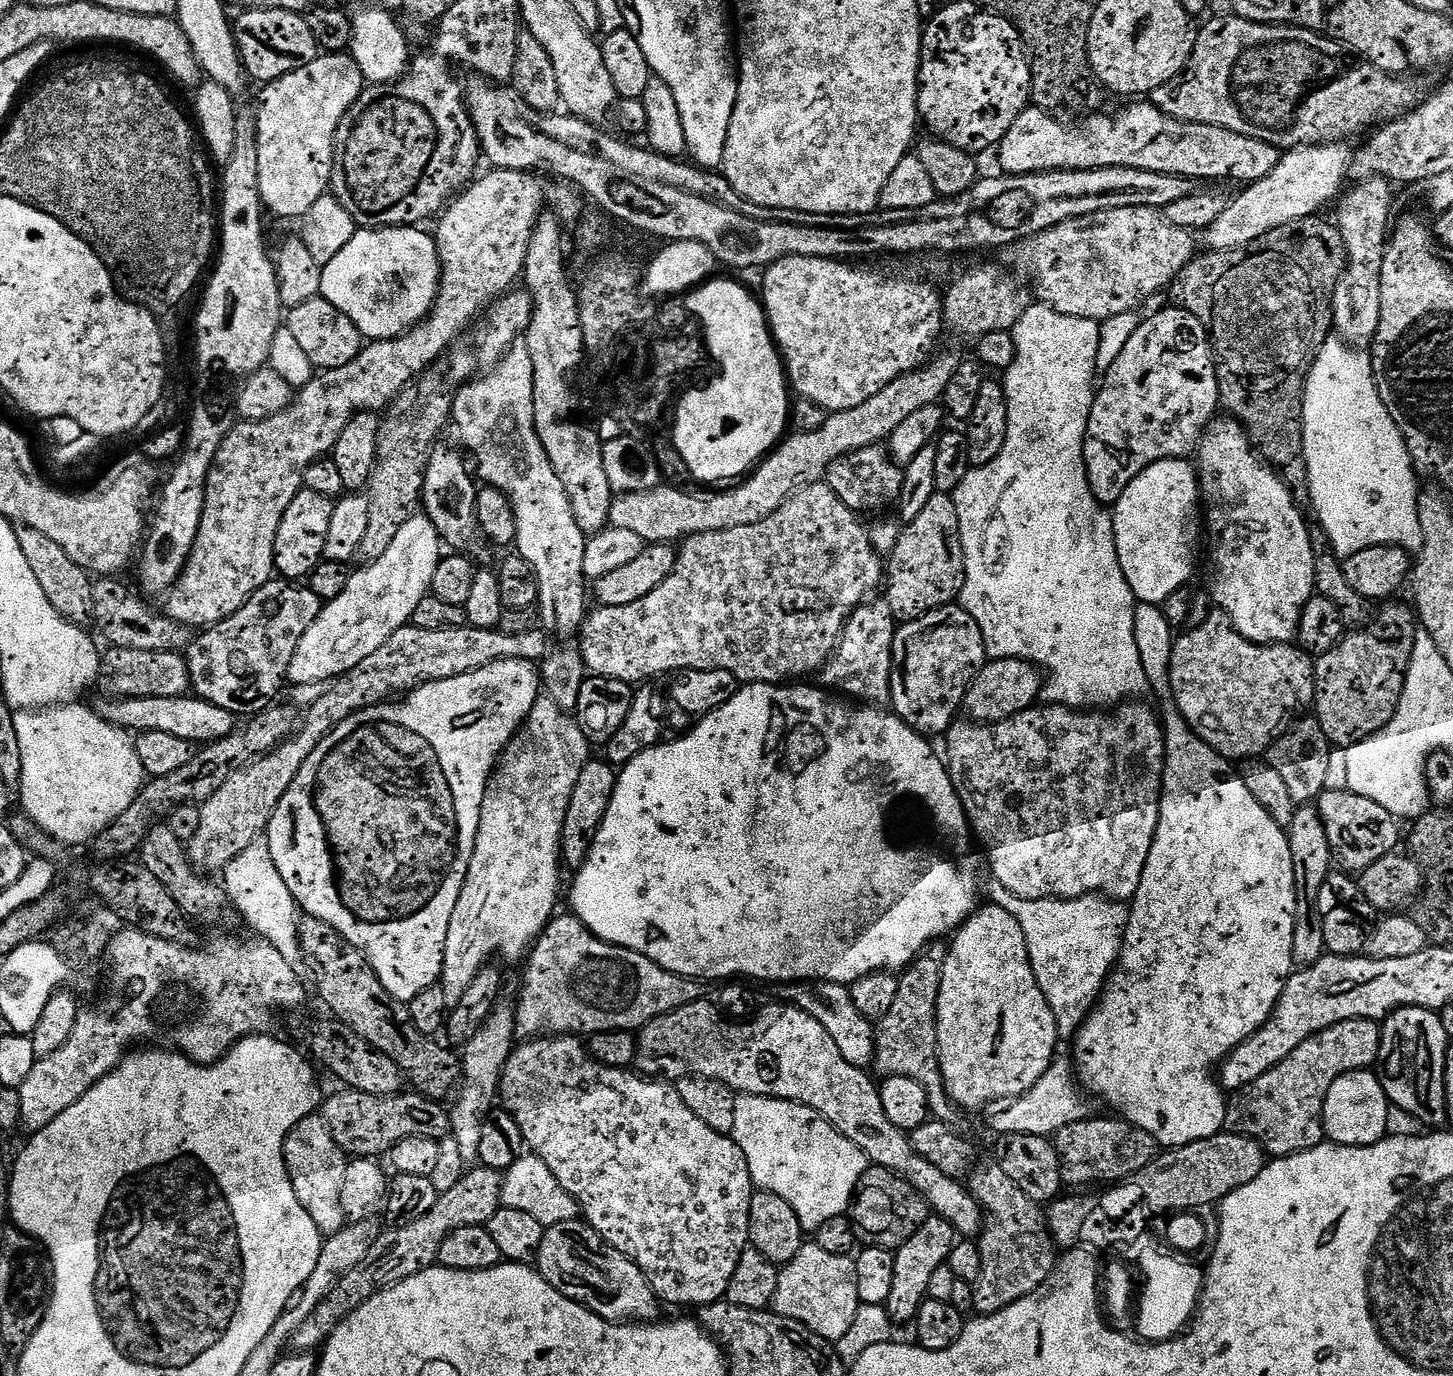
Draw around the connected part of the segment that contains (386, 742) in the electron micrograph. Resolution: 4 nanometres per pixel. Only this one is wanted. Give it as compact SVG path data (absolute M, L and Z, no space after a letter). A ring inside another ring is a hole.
M499 660L490 666L482 666L478 670L462 674L458 678L446 678L423 684L422 687L407 693L401 699L404 700L401 704L385 702L374 708L364 708L361 712L355 712L350 718L346 718L325 740L318 742L314 754L310 754L310 758L306 758L306 762L302 762L302 770L298 770L298 778L294 778L294 782L290 782L290 790L286 790L282 802L278 802L268 823L266 839L270 846L270 854L274 858L274 866L278 866L278 874L282 874L282 882L286 882L297 905L307 915L329 924L347 944L354 945L368 959L368 965L376 971L376 977L380 979L387 992L389 992L390 986L396 986L400 982L400 976L404 976L404 968L408 964L408 962L396 962L396 952L406 952L408 944L414 944L414 940L418 940L418 936L412 936L414 934L412 922L414 920L450 920L450 914L454 914L454 906L458 906L458 894L462 894L470 858L474 854L476 835L482 814L482 798L488 785L488 779L492 776L492 770L496 767L501 752L512 741L513 736L520 731L530 710L536 705L541 692L541 677L538 675L537 665L533 661ZM332 748L342 756L342 760L346 760L358 772L358 784L362 784L362 782L368 784L368 794L360 792L360 814L356 816L354 830L330 826L328 822L296 822L296 818L304 818L304 804L308 804L308 798L302 796L304 792L294 792L294 790L314 786L312 784L314 772L318 770L318 764L322 762L326 752ZM392 816L394 816L394 836L390 836L392 834L392 830L390 830ZM396 816L398 816L398 834L396 834ZM372 832L376 832L376 852L372 852ZM360 868L368 868L368 876L372 876L372 868L376 868L376 876L372 876L372 880L368 880L368 912L372 912L372 916L352 916L352 912L356 912L356 908L360 908L360 904L364 904L364 884L360 884ZM340 924L348 924L348 928L340 928Z

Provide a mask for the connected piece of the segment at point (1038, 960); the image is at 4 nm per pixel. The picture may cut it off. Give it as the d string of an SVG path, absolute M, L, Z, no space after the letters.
M1003 890L997 891L994 903L1002 910L1014 914L1018 918L1018 926L1022 926L1022 934L1026 934L1028 947L1028 961L1032 964L1034 978L1046 994L1046 1002L1056 1019L1056 1030L1061 1037L1075 1037L1083 1027L1085 1020L1092 1015L1098 1001L1101 999L1106 985L1117 967L1120 949L1124 947L1124 932L1128 929L1129 909L1123 903L1117 902L1103 894L1089 894L1086 896L1086 926L1078 928L1056 928L1054 916L1038 916L1040 906L1030 906L1030 900L1019 900L1014 894Z

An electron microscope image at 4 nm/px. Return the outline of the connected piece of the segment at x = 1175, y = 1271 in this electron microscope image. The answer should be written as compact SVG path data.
M1144 1256L1144 1268L1148 1268L1148 1285L1144 1287L1148 1300L1144 1300L1138 1310L1136 1329L1144 1342L1171 1340L1193 1319L1205 1280L1196 1276L1192 1268L1184 1268L1184 1264L1176 1264L1176 1260L1164 1260L1164 1256Z

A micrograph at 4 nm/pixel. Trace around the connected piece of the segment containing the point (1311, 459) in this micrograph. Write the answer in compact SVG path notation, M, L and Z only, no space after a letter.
M1329 338L1320 348L1320 353L1308 370L1308 380L1304 383L1304 461L1308 467L1308 495L1310 504L1316 507L1316 516L1320 519L1319 527L1322 529L1327 543L1332 543L1331 551L1337 557L1347 558L1358 554L1358 550L1367 548L1386 547L1403 549L1408 554L1419 553L1424 546L1424 535L1418 518L1418 498L1422 495L1422 488L1416 485L1418 473L1412 463L1412 456L1408 453L1408 447L1404 436L1398 430L1394 418L1390 418L1390 410L1386 410L1386 402L1380 397L1380 385L1377 377L1364 365L1364 360L1359 351L1351 350L1341 339Z

